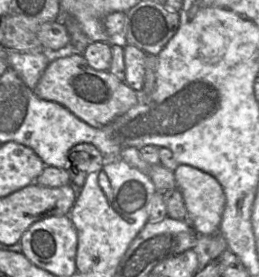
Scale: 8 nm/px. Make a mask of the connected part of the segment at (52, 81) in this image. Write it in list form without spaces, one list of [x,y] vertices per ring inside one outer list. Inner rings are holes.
[[[80,52],[65,53],[52,59],[33,92],[41,99],[56,102],[80,120],[103,128],[137,103],[137,93],[109,71],[93,69]]]

